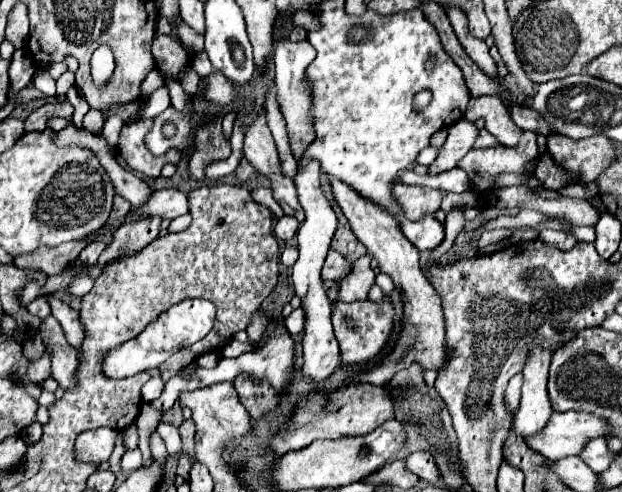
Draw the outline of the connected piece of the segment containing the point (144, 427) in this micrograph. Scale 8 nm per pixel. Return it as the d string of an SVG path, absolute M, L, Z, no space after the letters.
M147 403L141 405L141 413L139 413L135 425L139 429L139 449L141 449L142 453L142 466L151 464L152 454L149 451L149 435L157 429L159 419L161 419L161 411L153 409Z

